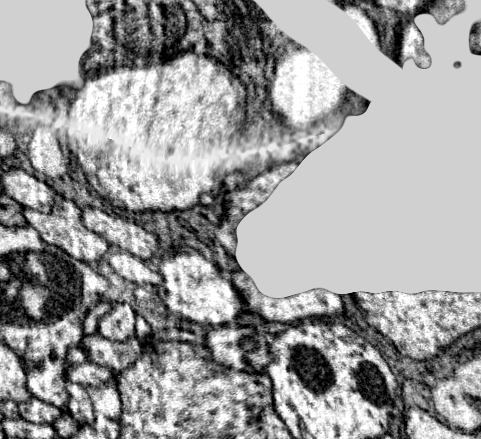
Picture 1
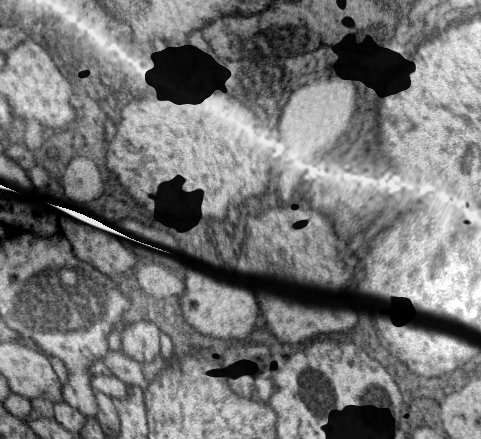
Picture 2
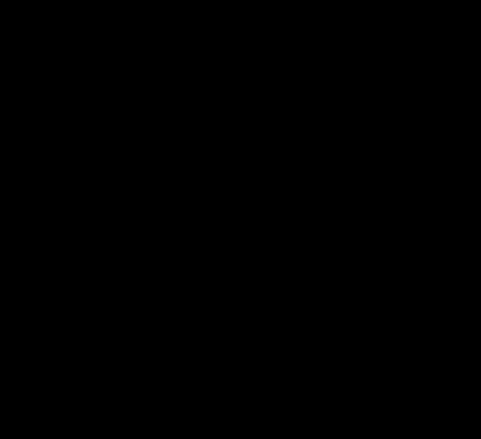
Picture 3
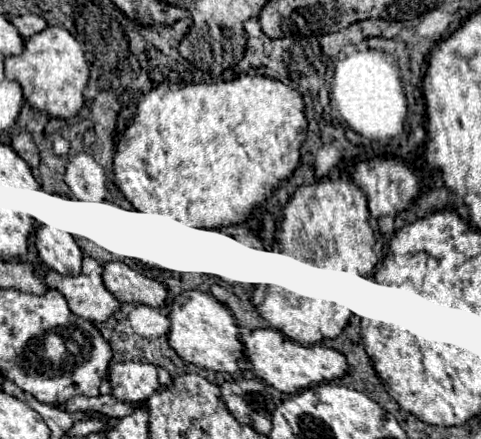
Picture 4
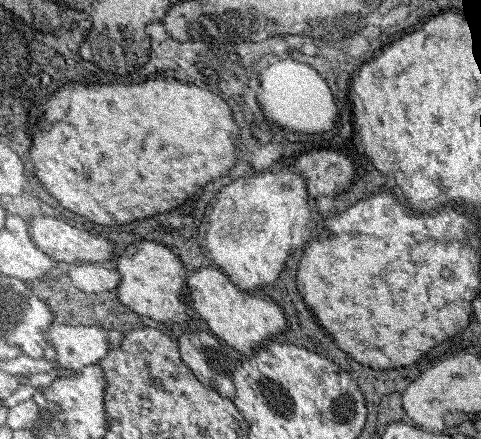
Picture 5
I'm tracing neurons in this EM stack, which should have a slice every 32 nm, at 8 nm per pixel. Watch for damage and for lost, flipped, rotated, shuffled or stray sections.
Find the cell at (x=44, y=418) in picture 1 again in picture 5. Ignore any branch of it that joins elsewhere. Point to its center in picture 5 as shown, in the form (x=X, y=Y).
(x=2, y=437)

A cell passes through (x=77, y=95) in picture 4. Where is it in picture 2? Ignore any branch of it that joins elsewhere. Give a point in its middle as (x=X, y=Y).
(x=34, y=86)

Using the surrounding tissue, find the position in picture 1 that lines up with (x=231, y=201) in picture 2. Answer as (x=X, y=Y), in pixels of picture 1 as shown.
(x=203, y=191)

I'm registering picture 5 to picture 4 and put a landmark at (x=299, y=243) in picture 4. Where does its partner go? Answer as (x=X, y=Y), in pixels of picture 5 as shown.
(x=227, y=216)

